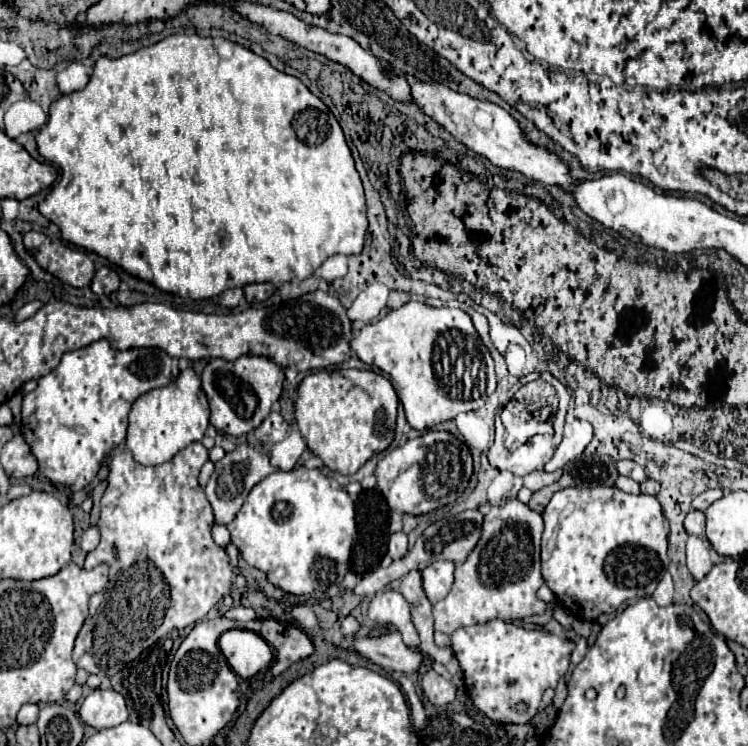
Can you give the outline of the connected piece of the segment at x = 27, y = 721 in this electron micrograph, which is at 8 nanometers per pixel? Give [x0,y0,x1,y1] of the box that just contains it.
[17,703,39,725]

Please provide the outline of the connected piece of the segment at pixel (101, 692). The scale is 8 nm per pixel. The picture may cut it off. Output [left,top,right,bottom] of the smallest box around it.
[79,689,129,729]

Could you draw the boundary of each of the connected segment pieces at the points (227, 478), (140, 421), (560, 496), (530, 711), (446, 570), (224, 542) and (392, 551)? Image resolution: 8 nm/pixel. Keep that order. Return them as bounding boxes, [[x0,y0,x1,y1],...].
[[205,443,275,523],[125,369,209,465],[541,487,669,621],[451,621,573,723],[423,561,455,603],[213,523,229,547],[387,532,408,560]]

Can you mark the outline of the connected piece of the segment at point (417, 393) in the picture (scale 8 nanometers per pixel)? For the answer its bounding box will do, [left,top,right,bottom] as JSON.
[351,301,497,429]

